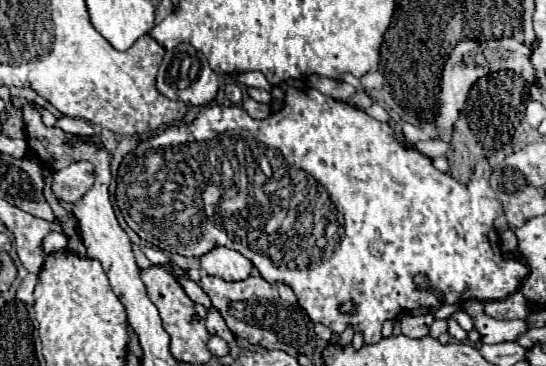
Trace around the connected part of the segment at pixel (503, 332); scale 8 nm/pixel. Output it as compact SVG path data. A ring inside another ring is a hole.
M471 299L463 303L463 311L473 319L475 331L479 331L481 341L487 345L515 341L523 331L527 331L525 321L497 321L483 311L483 301Z

